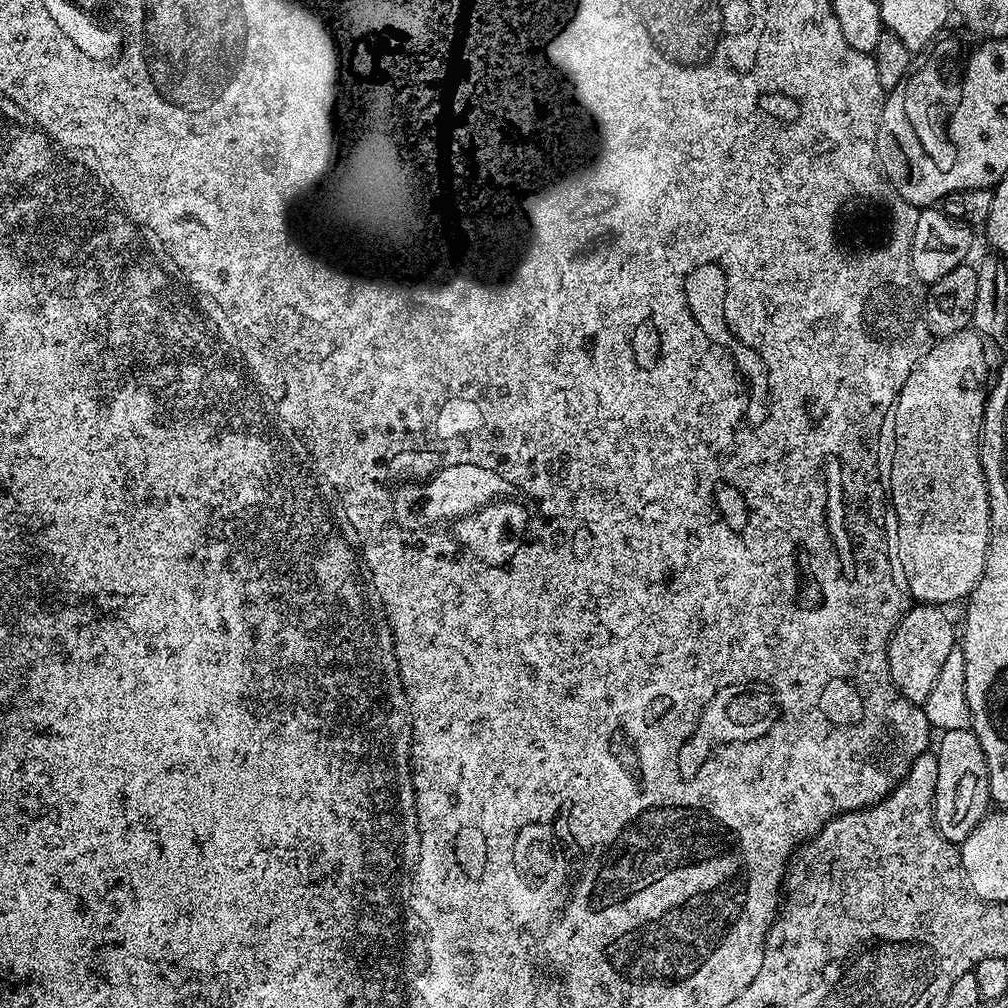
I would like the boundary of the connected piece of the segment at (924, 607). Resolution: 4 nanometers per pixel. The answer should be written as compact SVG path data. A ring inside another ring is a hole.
M917 603L905 612L887 648L887 666L895 688L908 701L923 705L950 650L956 646L954 626L943 607Z

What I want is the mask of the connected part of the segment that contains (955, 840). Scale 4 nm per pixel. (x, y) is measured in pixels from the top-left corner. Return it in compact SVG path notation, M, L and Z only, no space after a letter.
M971 728L950 730L939 738L940 745L934 748L938 758L938 782L932 799L932 813L937 830L949 842L959 846L972 833L974 826L980 824L980 819L990 808L986 756L982 754L982 746Z

